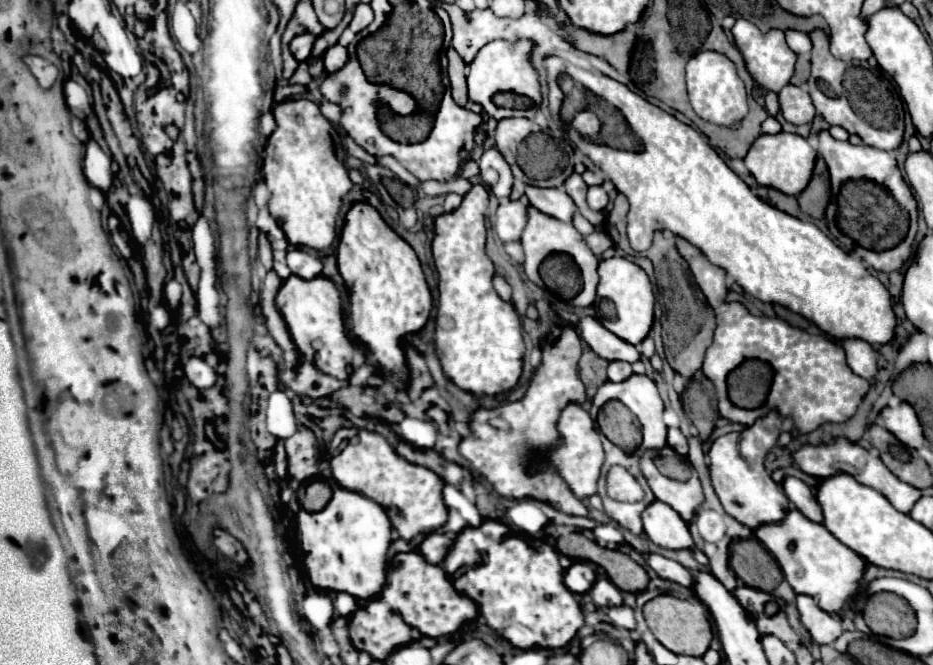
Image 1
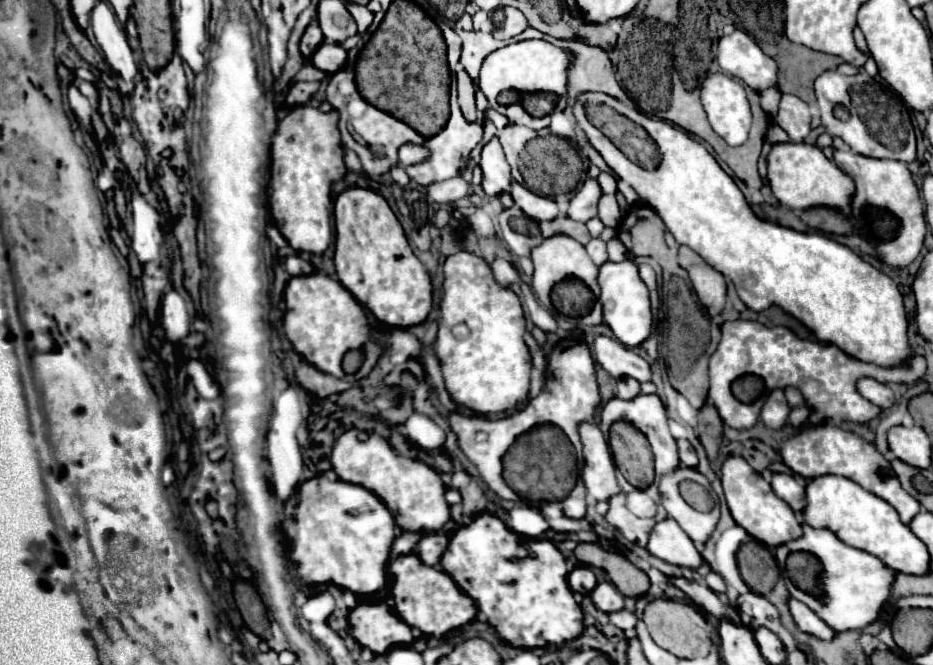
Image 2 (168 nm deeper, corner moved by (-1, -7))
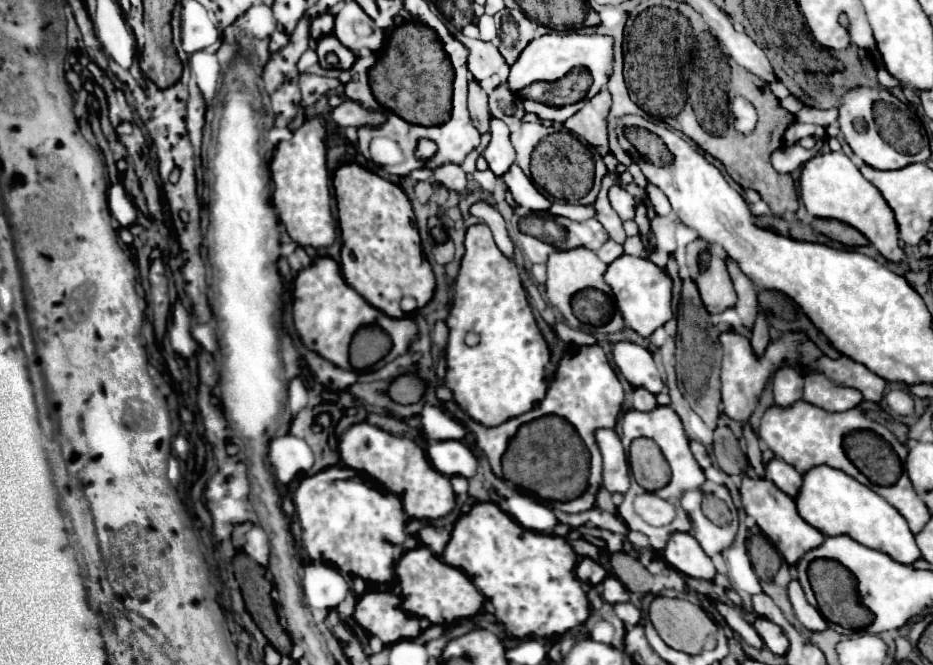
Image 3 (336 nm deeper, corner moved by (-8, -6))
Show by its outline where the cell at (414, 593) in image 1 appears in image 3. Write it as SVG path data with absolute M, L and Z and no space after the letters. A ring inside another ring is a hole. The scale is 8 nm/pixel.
M427 546L405 552L397 562L395 572L401 582L403 610L419 618L429 618L431 624L451 624L457 618L475 616L483 606L483 596L473 586L473 582L465 578L461 570L443 564Z

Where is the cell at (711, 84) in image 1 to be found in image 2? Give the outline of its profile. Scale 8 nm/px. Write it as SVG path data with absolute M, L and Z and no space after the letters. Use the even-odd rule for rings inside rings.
M710 73L706 75L702 81L700 81L700 103L708 115L708 121L712 125L712 129L728 143L728 145L742 145L746 139L748 139L748 131L750 131L750 121L752 121L752 115L750 115L750 105L748 105L748 99L746 99L746 93L744 93L744 87L724 75L724 73Z

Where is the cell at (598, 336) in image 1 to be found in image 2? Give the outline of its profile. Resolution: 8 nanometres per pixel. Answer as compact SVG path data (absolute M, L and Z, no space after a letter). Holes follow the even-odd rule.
M598 335L594 337L596 361L616 379L634 377L640 383L650 381L650 365L632 349L618 343L616 339Z

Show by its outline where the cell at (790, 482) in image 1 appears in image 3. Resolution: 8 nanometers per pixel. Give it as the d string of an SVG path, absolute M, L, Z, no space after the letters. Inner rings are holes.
M773 458L765 464L765 470L767 470L767 478L777 488L781 488L791 498L797 496L801 482L803 482L803 476L797 470L793 470L793 466L789 466L787 462L781 462L781 458Z

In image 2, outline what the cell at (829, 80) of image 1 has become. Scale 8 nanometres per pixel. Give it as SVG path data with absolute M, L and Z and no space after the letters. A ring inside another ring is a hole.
M824 71L814 81L816 101L820 107L822 125L834 137L842 137L854 153L878 159L898 159L904 163L916 157L916 139L910 121L910 111L902 97L890 87L882 87L866 71L846 77L838 71Z

